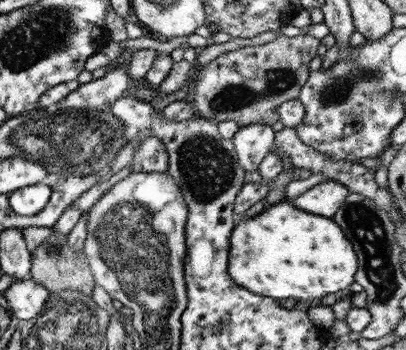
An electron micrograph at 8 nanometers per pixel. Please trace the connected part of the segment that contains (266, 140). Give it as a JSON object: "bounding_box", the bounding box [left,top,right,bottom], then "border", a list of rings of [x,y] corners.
{"bounding_box":[231,124,275,174],"border":[[[253,124],[239,129],[231,141],[238,164],[249,174],[257,170],[259,162],[274,148],[275,132],[270,125]]]}

